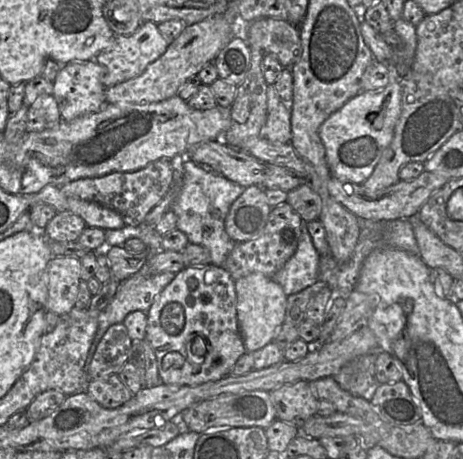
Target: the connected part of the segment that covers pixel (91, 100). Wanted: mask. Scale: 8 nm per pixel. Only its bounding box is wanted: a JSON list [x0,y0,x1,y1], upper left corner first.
[53,59,105,120]

